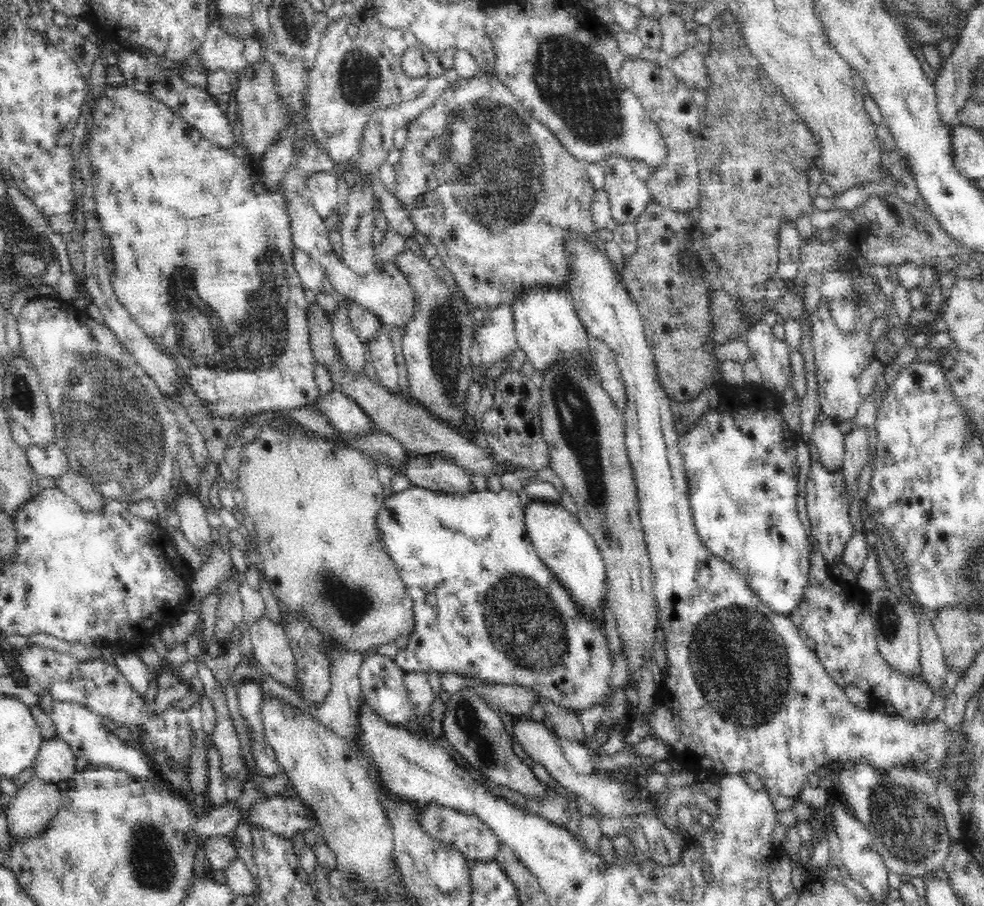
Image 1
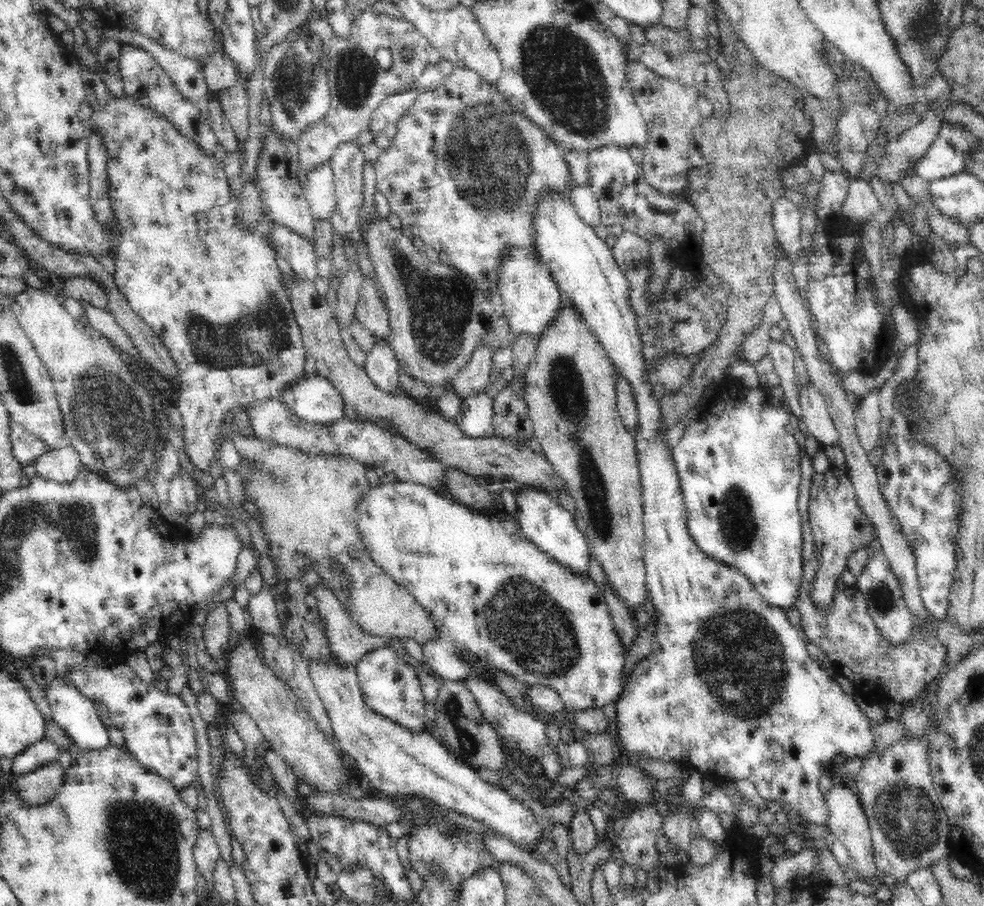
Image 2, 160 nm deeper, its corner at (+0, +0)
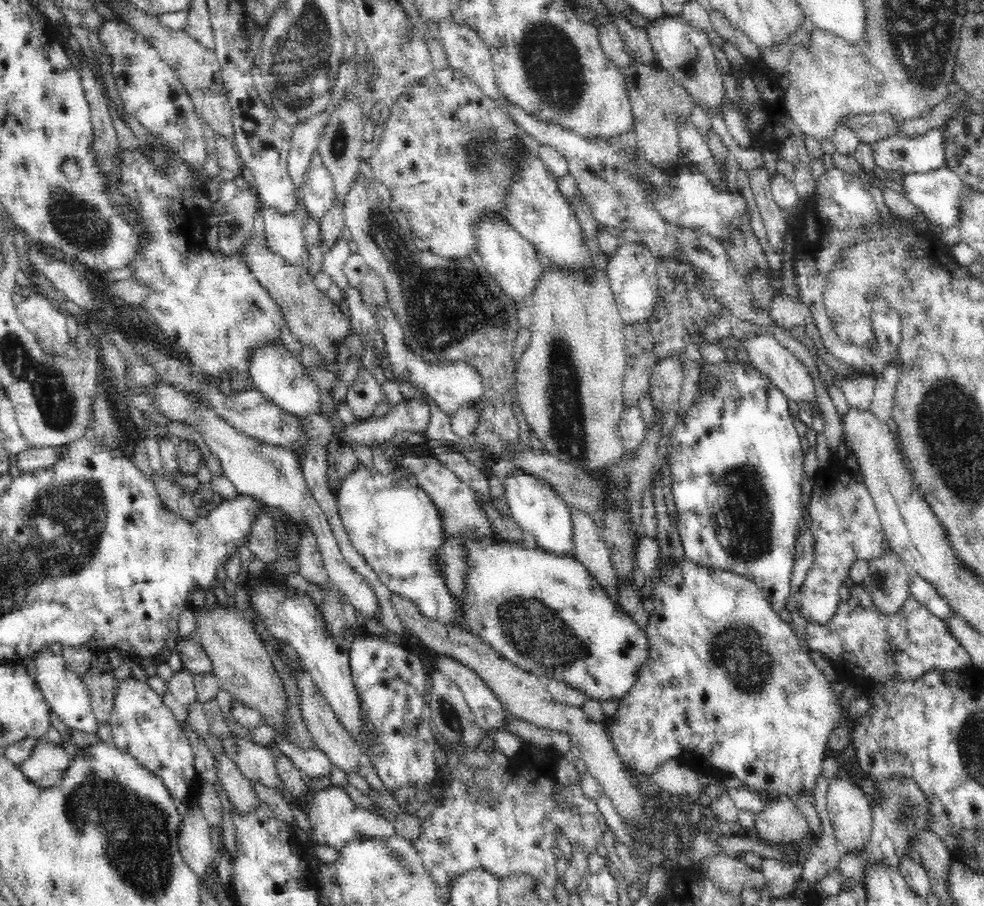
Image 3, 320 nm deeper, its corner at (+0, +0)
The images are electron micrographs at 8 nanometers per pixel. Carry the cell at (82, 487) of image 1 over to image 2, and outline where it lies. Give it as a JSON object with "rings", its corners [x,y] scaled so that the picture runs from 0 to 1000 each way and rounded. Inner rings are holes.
{"rings":[[[68,490],[45,500],[34,514],[39,528],[59,534],[75,534],[85,518],[80,501]]]}

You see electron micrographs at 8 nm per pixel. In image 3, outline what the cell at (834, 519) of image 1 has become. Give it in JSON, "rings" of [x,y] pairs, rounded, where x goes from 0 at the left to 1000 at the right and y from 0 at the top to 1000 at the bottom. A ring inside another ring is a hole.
{"rings":[[[847,507],[837,513],[836,518],[829,521],[826,536],[822,570],[829,614],[825,627],[807,659],[813,679],[823,687],[839,689],[855,666],[852,649],[863,636],[866,621],[872,617],[886,618],[894,615],[900,607],[899,588],[881,536],[870,532],[858,510]]]}

